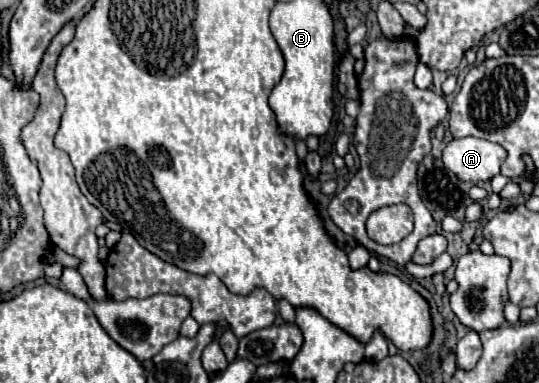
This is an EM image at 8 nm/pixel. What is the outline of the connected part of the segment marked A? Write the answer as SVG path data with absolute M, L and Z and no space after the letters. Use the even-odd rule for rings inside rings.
M456 138L442 154L444 166L452 170L464 182L488 182L500 174L500 166L506 160L506 150L500 144L484 138Z

